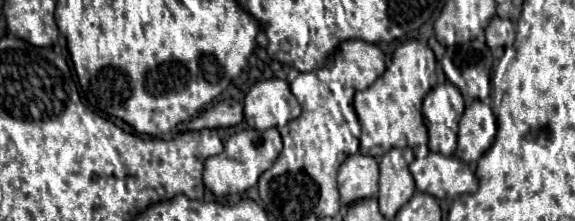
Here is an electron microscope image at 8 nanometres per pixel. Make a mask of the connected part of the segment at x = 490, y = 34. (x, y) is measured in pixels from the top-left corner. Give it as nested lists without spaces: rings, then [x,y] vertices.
[[[494,17],[486,29],[486,45],[490,49],[496,49],[496,47],[506,47],[510,45],[510,41],[514,39],[516,35],[516,29],[514,25],[508,21],[508,19],[500,19],[500,17]]]

